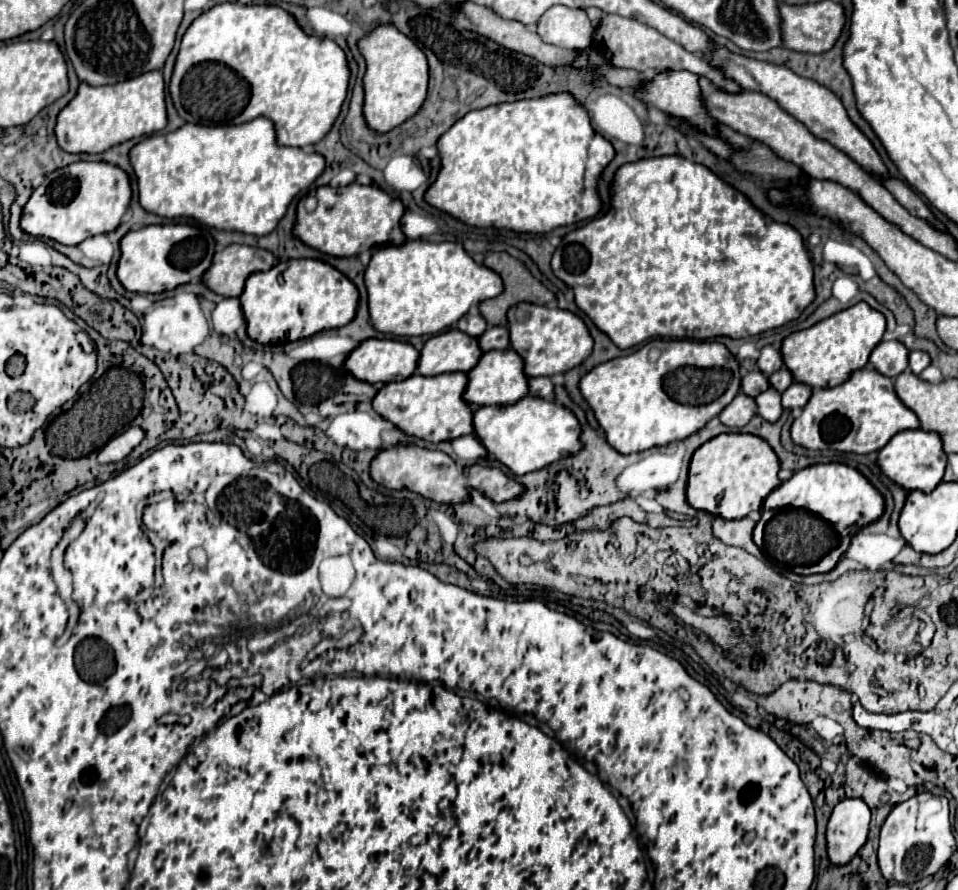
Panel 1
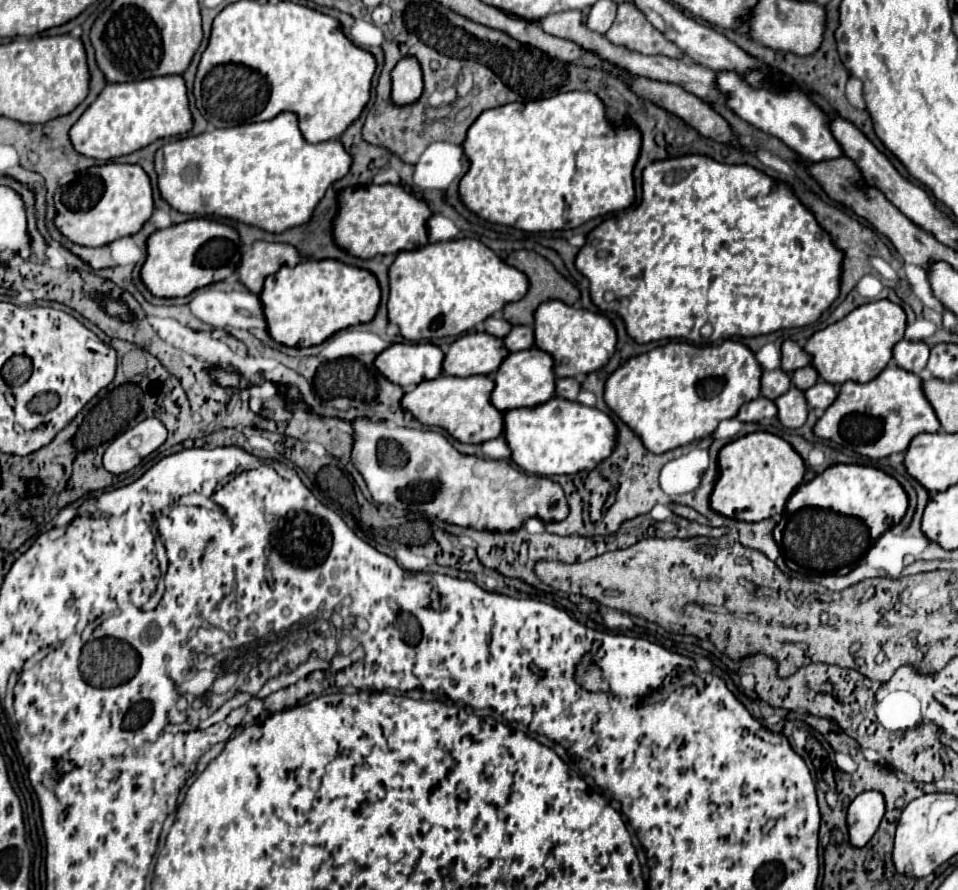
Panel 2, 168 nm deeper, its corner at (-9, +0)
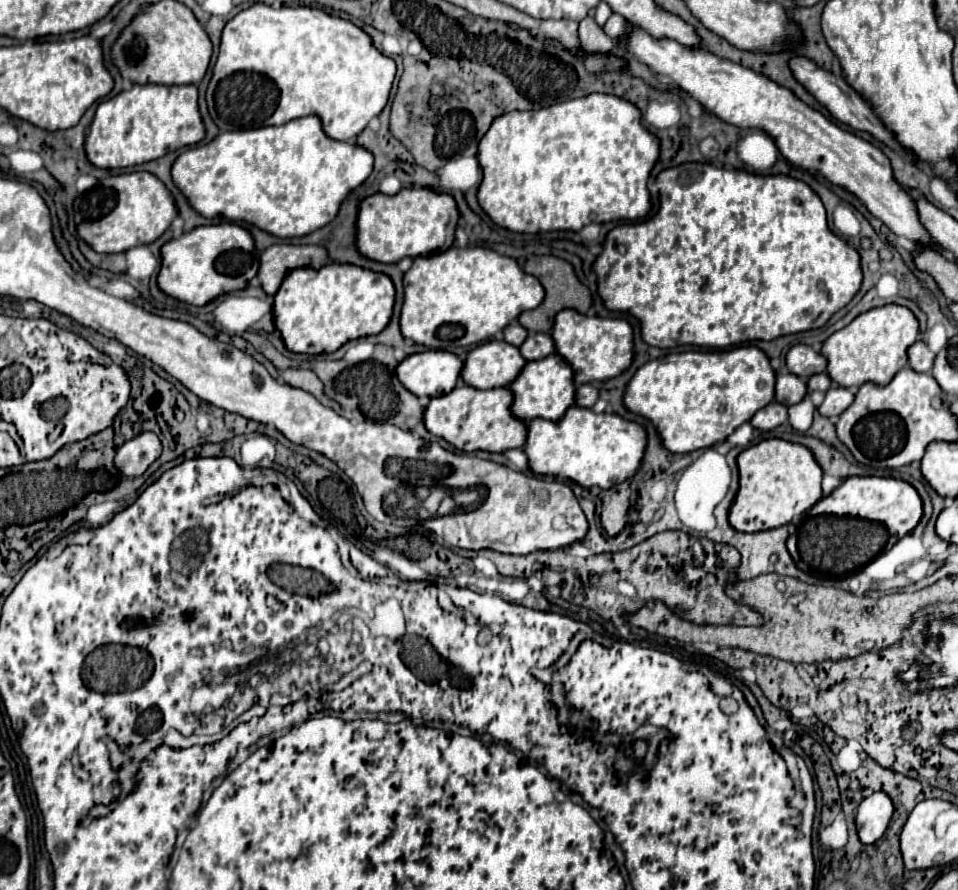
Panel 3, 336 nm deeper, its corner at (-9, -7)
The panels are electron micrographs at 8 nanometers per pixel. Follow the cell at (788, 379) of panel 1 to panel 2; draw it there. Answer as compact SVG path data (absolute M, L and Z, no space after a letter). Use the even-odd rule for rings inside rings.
M804 366L804 368L800 368L800 370L796 370L792 374L792 384L796 388L800 388L800 390L808 390L810 386L814 386L818 382L818 378L820 376L818 376L814 366Z

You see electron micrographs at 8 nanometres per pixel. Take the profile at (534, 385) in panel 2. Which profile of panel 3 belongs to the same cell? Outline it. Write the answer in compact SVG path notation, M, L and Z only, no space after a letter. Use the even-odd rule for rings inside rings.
M552 353L544 359L538 359L538 361L528 361L522 367L522 371L518 373L518 377L508 387L514 395L514 401L510 405L512 415L520 421L530 421L536 417L558 421L564 415L564 411L574 403L572 367L564 357L560 357L556 353Z

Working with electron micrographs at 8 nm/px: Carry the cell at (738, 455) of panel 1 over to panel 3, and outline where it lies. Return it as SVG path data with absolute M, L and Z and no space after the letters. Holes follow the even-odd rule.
M764 439L738 457L738 493L732 501L728 521L736 531L756 533L790 523L796 515L808 511L820 497L822 471L810 449L784 439Z

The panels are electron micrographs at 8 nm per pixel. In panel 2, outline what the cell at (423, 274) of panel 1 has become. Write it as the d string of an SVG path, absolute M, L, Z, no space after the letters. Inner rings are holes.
M474 238L432 242L420 250L400 252L390 266L388 318L412 342L460 336L506 304L518 302L528 288L524 272L508 266L494 250Z

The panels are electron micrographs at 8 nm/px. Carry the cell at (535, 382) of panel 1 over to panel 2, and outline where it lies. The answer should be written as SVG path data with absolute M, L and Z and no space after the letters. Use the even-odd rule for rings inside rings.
M560 378L556 382L556 396L560 396L560 398L576 400L580 390L582 390L582 384L576 378Z

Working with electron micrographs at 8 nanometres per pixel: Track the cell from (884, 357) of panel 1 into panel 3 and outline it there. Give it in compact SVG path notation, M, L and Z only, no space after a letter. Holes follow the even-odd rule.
M916 341L908 349L908 365L910 365L910 369L914 369L918 373L930 373L932 363L934 363L934 357L936 355L922 341Z

